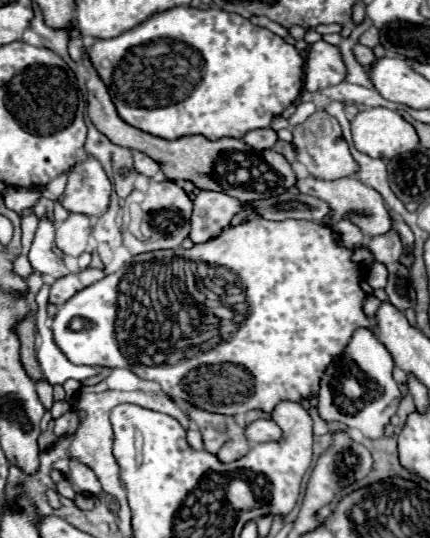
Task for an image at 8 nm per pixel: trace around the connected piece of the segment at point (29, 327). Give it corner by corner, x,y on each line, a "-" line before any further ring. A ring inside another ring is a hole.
31,318
19,322
17,334
19,334
19,340
21,340
21,362
23,362
23,368
27,370
27,374
33,380
39,380
41,378
41,370
39,370
39,364
37,364
37,358
35,358
35,322

